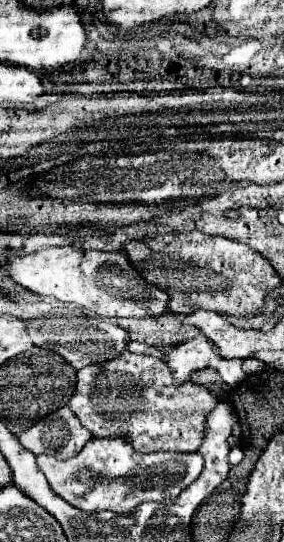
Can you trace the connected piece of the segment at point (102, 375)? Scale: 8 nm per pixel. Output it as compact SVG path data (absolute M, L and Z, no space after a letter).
M124 350L122 356L116 360L108 360L106 364L84 366L82 370L78 370L76 390L68 402L70 410L80 418L82 426L88 428L94 436L120 436L128 440L138 452L196 452L204 436L206 416L216 404L218 400L206 390L206 386L192 380L178 386L174 384L166 364L160 358L148 354L132 354L128 350Z

